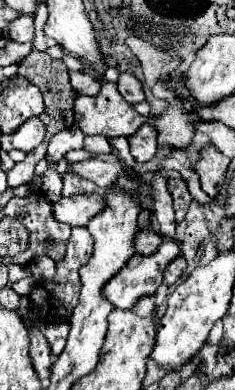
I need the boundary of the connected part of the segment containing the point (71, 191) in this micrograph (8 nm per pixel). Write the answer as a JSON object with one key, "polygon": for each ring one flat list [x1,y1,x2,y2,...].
{"polygon":[[72,173,64,175,64,187,62,187,64,197,76,195,76,193,94,193,94,191,96,191,94,183,88,183,88,181,80,179,78,175,72,175]]}

